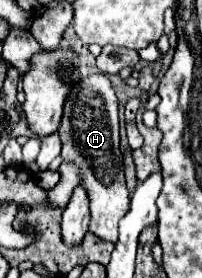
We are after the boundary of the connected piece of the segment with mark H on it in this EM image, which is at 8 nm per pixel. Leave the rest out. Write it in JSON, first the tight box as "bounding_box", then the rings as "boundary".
{"bounding_box":[46,73,130,243],"boundary":[[[104,73],[80,77],[78,83],[72,85],[64,103],[58,135],[62,141],[62,165],[58,167],[60,181],[48,191],[46,205],[52,209],[66,209],[72,191],[82,185],[90,199],[90,233],[102,241],[116,243],[118,221],[128,213],[130,193],[124,185],[124,161],[118,135],[118,99]]]}

